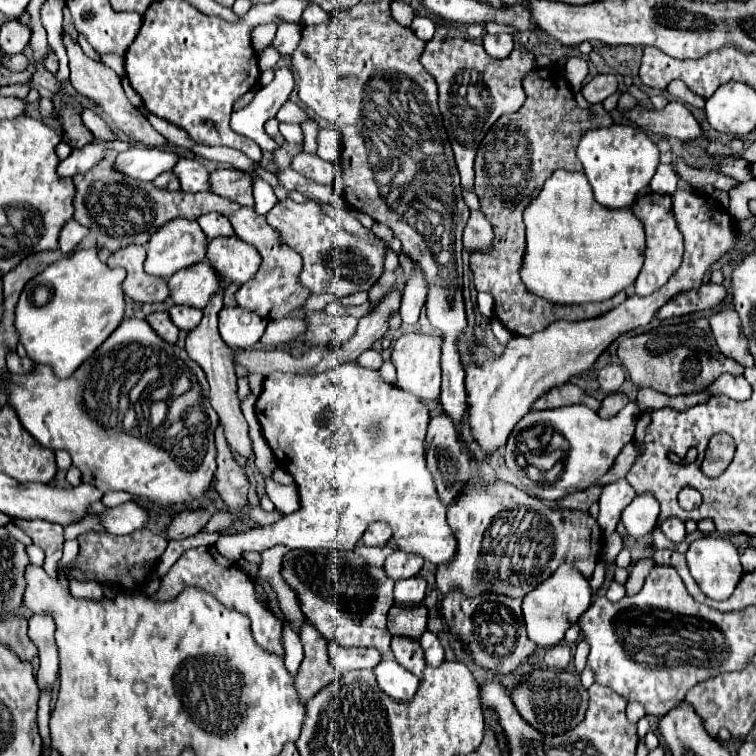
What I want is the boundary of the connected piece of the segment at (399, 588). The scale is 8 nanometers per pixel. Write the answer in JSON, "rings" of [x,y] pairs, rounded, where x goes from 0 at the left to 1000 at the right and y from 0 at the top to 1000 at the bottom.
{"rings":[[[558,762],[540,765],[540,767],[526,767],[524,778],[521,778],[521,796],[532,799],[532,802],[553,799],[553,796],[561,794],[563,778],[566,778],[566,772]]]}

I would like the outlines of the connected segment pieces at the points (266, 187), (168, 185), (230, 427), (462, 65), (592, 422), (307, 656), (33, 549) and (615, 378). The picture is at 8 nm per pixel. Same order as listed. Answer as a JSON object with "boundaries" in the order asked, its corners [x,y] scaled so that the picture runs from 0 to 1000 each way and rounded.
{"boundaries":[[[[331,228],[331,233],[336,235],[336,262],[339,262],[339,270],[336,270],[336,278],[347,286],[352,286],[362,270],[368,267],[365,257],[360,254],[360,246],[354,241],[347,241],[336,228]]],[[[220,228],[220,230],[209,233],[209,235],[204,238],[204,243],[206,243],[209,249],[217,249],[217,251],[238,251],[238,241],[235,241],[235,235],[233,235],[230,228]]],[[[294,386],[286,389],[278,402],[270,407],[270,421],[262,429],[262,434],[257,434],[249,444],[246,444],[246,466],[249,471],[262,479],[262,484],[267,484],[275,508],[278,508],[278,534],[286,542],[286,548],[291,550],[291,558],[296,563],[296,574],[302,587],[307,590],[310,598],[315,598],[323,606],[333,606],[333,585],[328,577],[328,561],[317,545],[317,529],[312,521],[312,492],[310,492],[310,468],[307,463],[294,452],[291,442],[288,442],[288,413],[294,407]]],[[[579,29],[577,45],[563,58],[556,82],[579,108],[582,148],[603,206],[611,246],[624,251],[627,249],[624,220],[632,190],[664,151],[677,151],[693,138],[696,124],[690,119],[690,101],[696,101],[709,87],[706,74],[698,66],[677,66],[672,77],[664,79],[648,77],[635,56],[619,53],[619,48],[606,37]]],[[[831,532],[831,537],[812,553],[799,556],[794,553],[786,542],[765,534],[765,537],[743,537],[738,542],[717,542],[717,545],[698,545],[677,569],[672,585],[669,585],[669,601],[683,601],[683,590],[690,579],[690,574],[696,574],[698,569],[712,569],[714,579],[728,579],[728,587],[735,582],[738,593],[749,601],[746,608],[746,622],[743,627],[733,635],[733,638],[704,638],[704,635],[693,635],[693,640],[701,646],[701,651],[717,661],[728,661],[735,664],[741,659],[746,659],[754,651],[765,651],[765,648],[775,648],[778,643],[783,643],[794,630],[799,630],[807,616],[812,614],[815,603],[820,601],[823,590],[828,590],[828,585],[836,585],[839,577],[839,563],[844,556],[844,537],[841,532]]],[[[402,820],[402,825],[394,833],[392,831],[386,833],[397,841],[402,857],[402,873],[392,894],[392,913],[394,921],[399,923],[399,931],[405,931],[418,915],[434,907],[444,897],[444,892],[434,876],[429,841],[407,820]]],[[[45,720],[34,722],[34,730],[42,746],[56,750],[60,739],[58,730]]],[[[804,481],[791,495],[791,508],[802,521],[817,519],[823,505],[825,505],[825,489],[820,481]]]]}

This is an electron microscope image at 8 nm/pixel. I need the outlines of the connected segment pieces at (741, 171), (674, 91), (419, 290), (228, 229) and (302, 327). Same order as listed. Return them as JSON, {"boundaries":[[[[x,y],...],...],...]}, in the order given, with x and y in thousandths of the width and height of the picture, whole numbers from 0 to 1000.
{"boundaries":[[[[955,206],[955,217],[952,220],[944,220],[944,225],[955,228],[955,230],[963,230],[979,241],[987,241],[987,238],[995,238],[997,233],[992,230],[992,217],[984,212],[984,209],[966,209],[966,206]]],[[[889,106],[881,119],[884,119],[894,132],[902,132],[905,138],[913,138],[913,140],[918,140],[918,143],[923,143],[923,146],[931,146],[931,132],[929,132],[926,127],[921,127],[918,122],[913,122],[910,114],[907,114],[902,106]]],[[[548,352],[548,362],[537,376],[534,394],[532,394],[532,402],[529,402],[532,426],[534,429],[550,429],[561,399],[563,399],[563,373],[561,373],[561,365],[553,357],[553,352]]],[[[278,280],[278,283],[270,283],[262,288],[262,296],[267,299],[267,304],[272,307],[275,317],[283,317],[288,312],[307,312],[310,304],[302,294],[299,286],[294,283],[286,283],[286,280]]],[[[373,421],[373,423],[357,423],[354,434],[344,450],[347,458],[365,460],[370,455],[392,452],[405,439],[405,429],[399,423],[389,421]]]]}

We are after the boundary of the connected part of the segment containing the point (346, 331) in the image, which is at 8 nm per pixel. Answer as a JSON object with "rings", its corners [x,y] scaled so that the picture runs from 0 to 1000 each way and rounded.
{"rings":[[[410,413],[402,423],[407,429],[407,439],[399,444],[399,452],[407,455],[452,455],[471,439],[474,423],[466,418],[431,418],[429,413]]]}

